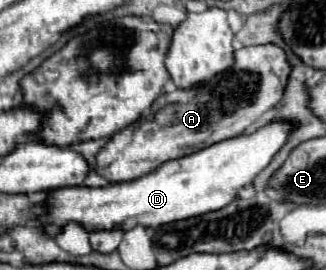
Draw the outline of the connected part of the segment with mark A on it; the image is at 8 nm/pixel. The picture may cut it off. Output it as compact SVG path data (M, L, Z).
M273 44L235 50L233 58L235 58L233 66L225 72L219 72L211 80L207 80L199 86L193 86L193 88L185 88L185 90L177 88L173 92L161 94L155 100L151 114L141 116L137 122L115 132L105 142L105 146L95 154L95 172L99 176L107 178L109 182L127 182L127 180L135 180L135 178L141 178L141 176L153 172L157 166L161 166L167 160L183 158L183 156L189 156L203 148L209 148L217 142L241 136L261 114L265 114L269 108L273 108L281 100L291 66L285 58L285 52Z

